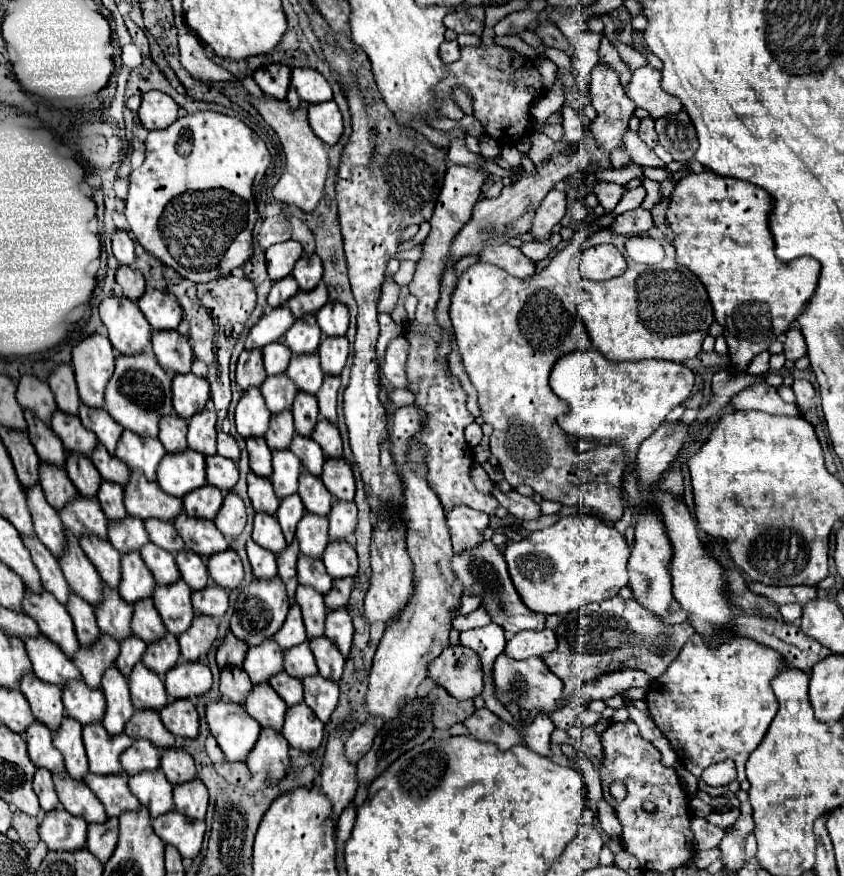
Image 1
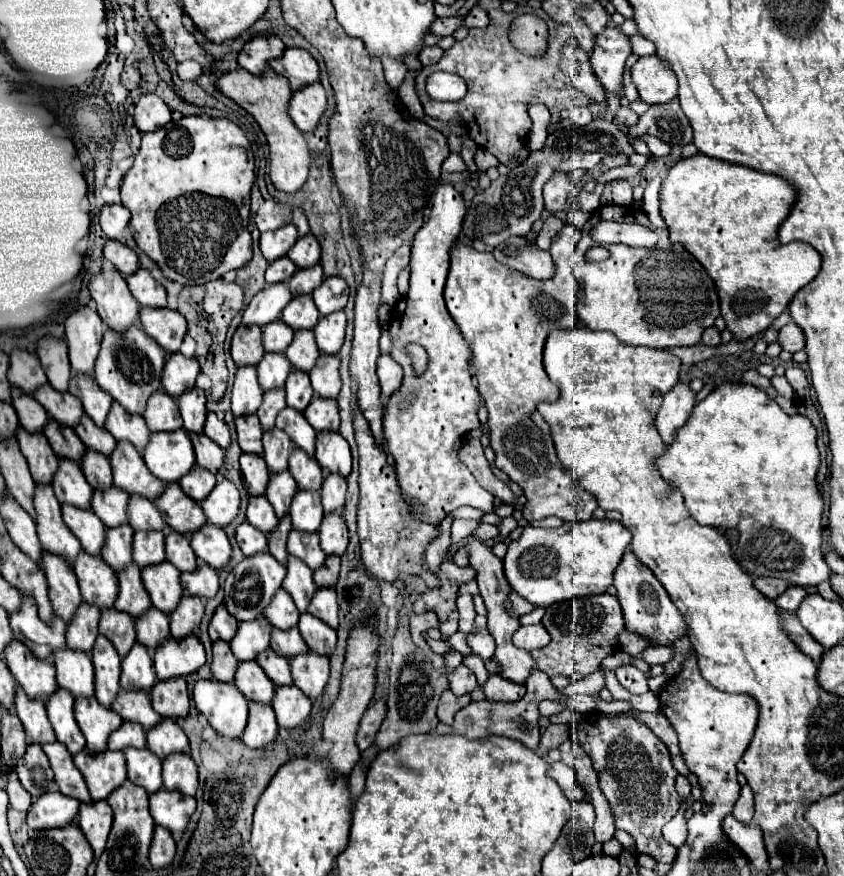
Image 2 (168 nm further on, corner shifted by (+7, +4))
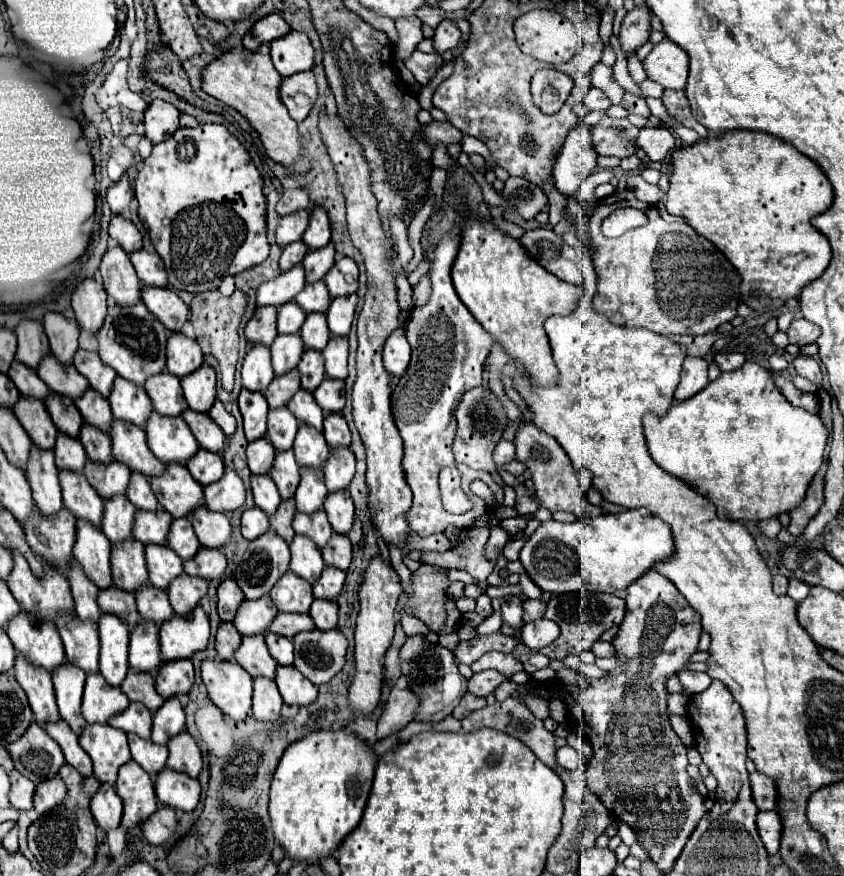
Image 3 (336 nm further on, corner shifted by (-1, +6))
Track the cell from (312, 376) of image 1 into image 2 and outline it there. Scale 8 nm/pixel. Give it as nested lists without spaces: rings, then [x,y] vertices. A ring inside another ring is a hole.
[[[314,331],[310,333],[294,333],[292,343],[286,349],[286,357],[290,359],[294,369],[310,371],[318,359],[318,345],[314,345]]]

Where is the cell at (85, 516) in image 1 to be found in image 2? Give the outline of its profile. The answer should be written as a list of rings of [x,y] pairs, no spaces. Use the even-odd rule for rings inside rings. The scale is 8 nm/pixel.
[[[58,461],[58,473],[54,475],[54,493],[60,503],[70,503],[76,507],[90,507],[92,487],[86,481],[80,465],[74,461]]]

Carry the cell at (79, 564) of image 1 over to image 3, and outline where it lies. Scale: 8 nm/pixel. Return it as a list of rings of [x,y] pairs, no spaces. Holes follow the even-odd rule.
[[[32,445],[30,475],[26,475],[32,487],[34,503],[42,515],[52,517],[62,511],[62,487],[58,481],[58,469],[54,465],[54,451],[38,451]]]

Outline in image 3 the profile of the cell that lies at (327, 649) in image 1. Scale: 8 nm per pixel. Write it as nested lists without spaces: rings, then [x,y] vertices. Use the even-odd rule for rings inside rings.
[[[314,599],[310,607],[310,617],[320,631],[332,631],[338,627],[338,605],[322,599]]]

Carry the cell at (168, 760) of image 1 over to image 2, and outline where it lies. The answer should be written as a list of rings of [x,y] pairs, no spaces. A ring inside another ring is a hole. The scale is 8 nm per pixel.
[[[162,719],[160,725],[148,731],[146,747],[152,753],[156,753],[160,759],[168,757],[170,753],[176,753],[176,751],[186,753],[190,749],[188,737],[184,735],[184,731],[178,727],[176,721],[170,721],[170,719]]]

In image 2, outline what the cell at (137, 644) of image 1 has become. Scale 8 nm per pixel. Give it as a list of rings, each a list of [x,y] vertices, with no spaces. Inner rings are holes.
[[[118,609],[102,611],[100,633],[114,643],[120,657],[124,657],[130,651],[130,647],[136,643],[134,619],[128,613],[118,613]]]

